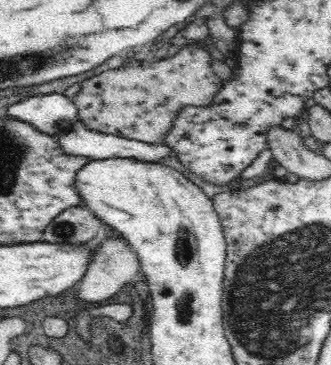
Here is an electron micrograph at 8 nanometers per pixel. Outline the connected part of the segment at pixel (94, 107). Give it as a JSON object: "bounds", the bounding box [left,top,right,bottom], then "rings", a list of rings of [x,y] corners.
{"bounds":[73,44,225,144],"rings":[[[193,44],[185,50],[181,50],[175,58],[163,64],[129,64],[125,70],[111,70],[99,76],[93,76],[83,84],[80,95],[73,100],[77,111],[79,111],[80,121],[85,128],[93,133],[117,137],[125,140],[137,140],[147,144],[167,144],[165,138],[170,136],[170,131],[176,128],[177,118],[185,106],[195,108],[209,108],[219,104],[217,96],[223,92],[225,82],[215,76],[216,64],[213,64],[213,54],[205,44]]]}

